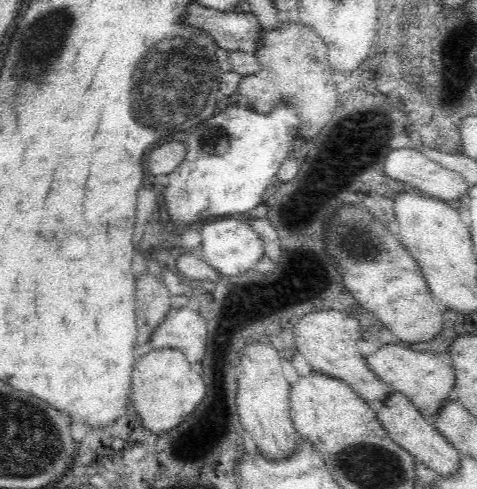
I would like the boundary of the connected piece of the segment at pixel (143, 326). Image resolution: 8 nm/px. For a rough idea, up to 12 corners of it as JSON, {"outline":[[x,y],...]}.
{"outline":[[157,277],[135,278],[136,344],[170,312],[172,294]]}

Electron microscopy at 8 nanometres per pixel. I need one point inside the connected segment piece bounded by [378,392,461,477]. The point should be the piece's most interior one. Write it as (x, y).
(405, 424)

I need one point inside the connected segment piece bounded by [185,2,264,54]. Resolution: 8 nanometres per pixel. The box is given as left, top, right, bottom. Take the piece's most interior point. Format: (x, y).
(233, 31)

